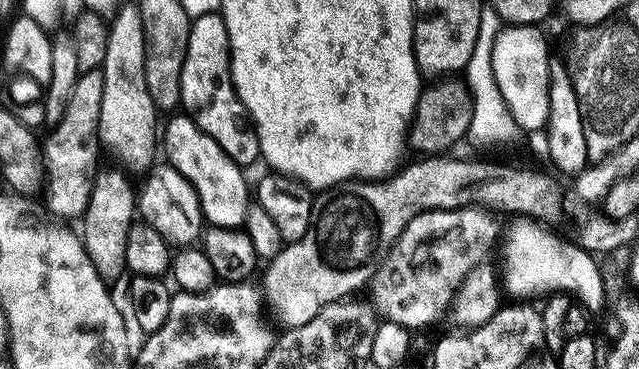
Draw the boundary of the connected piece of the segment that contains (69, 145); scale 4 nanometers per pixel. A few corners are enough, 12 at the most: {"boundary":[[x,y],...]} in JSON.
{"boundary":[[101,69],[81,74],[44,141],[48,181],[100,169]]}

